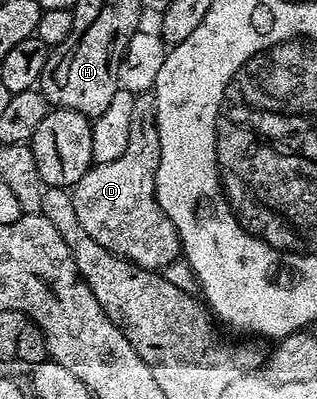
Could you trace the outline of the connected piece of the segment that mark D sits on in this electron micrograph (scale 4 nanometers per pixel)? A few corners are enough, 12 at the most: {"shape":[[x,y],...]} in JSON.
{"shape":[[154,95],[132,104],[128,148],[70,190],[84,232],[161,272],[180,257],[160,208]]}

